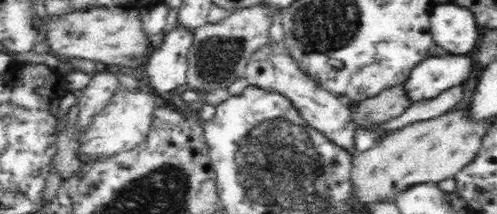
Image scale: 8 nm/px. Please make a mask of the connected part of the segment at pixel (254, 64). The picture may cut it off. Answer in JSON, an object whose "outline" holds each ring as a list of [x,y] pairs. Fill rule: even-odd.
{"outline":[[[283,41],[267,43],[253,52],[248,59],[244,77],[252,87],[286,97],[292,106],[298,109],[306,123],[319,130],[332,143],[351,149],[351,152],[356,151],[353,147],[353,134],[356,129],[350,118],[350,105],[323,89],[315,79],[299,68],[299,62],[288,52]]]}

